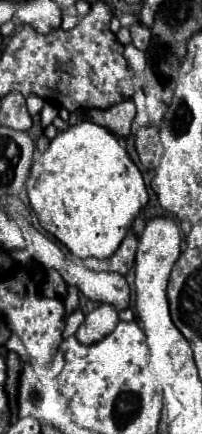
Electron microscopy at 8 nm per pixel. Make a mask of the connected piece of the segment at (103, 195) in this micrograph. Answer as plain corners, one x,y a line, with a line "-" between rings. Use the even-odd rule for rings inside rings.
94,122
58,132
48,150
36,156
26,192
40,226
78,258
112,256
149,200
144,178
118,136

